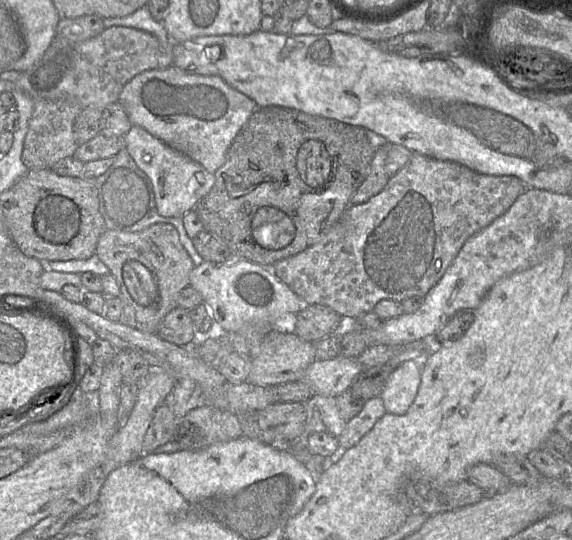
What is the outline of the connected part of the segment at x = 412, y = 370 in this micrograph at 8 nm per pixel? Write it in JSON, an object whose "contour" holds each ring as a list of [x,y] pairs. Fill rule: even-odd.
{"contour":[[[406,361],[396,367],[381,394],[387,413],[403,415],[413,403],[421,382],[421,361]]]}

